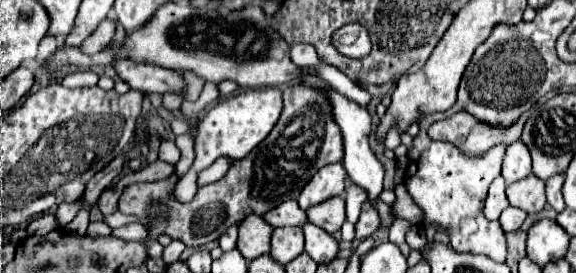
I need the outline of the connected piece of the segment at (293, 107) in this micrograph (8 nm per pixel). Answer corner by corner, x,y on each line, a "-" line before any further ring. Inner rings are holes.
295,84
283,90
283,104
285,106
273,134
269,134
269,138
265,138
265,142
261,142
261,146
257,146
249,158
235,160
231,170
221,180
199,186
189,204
181,204
175,198
175,184
179,182
179,176
171,174
161,182
127,186
120,196
118,210
127,215
147,217
149,214
149,218
155,218
157,224
149,230
153,238
167,232
173,240
181,240
185,246
199,248
217,242
229,226
241,224
247,214
263,216
281,202
297,198
305,182
313,178
321,166
339,162
343,158
343,140
339,126
331,118
331,106
323,94
317,94
303,84
-
151,200
167,202
169,212
147,212

